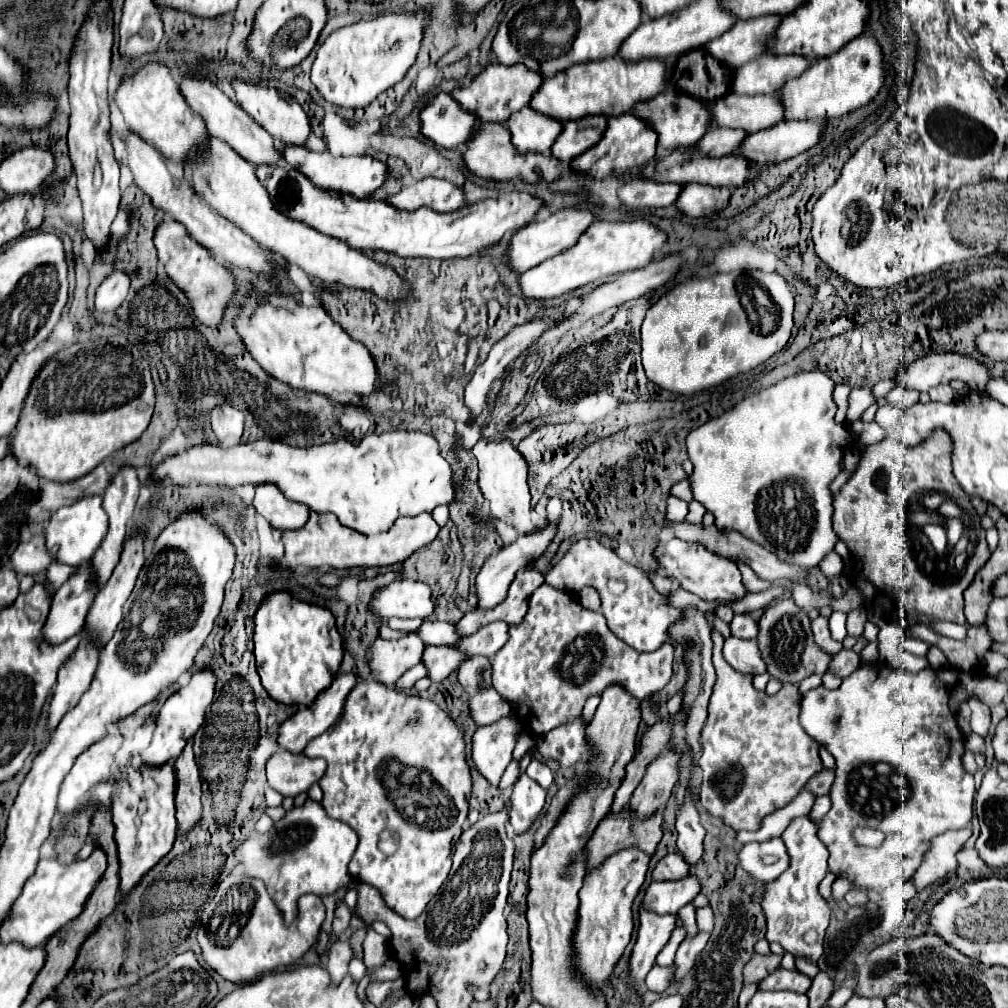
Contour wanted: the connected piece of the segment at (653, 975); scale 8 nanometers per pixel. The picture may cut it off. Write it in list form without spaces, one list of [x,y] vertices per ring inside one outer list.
[[[655,964],[651,968],[651,972],[649,972],[649,976],[645,978],[647,988],[653,990],[653,992],[663,992],[665,988],[669,988],[675,982],[673,968],[677,968],[677,966],[675,964],[671,964],[671,966],[659,966],[659,964]]]

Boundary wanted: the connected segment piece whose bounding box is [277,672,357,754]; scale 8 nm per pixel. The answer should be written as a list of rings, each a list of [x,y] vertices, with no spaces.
[[[355,672],[339,674],[339,676],[333,680],[333,684],[317,696],[317,700],[315,700],[315,704],[313,704],[311,708],[301,708],[297,714],[293,714],[289,720],[283,722],[283,726],[279,728],[279,738],[277,738],[279,746],[281,746],[283,750],[293,752],[293,754],[301,754],[303,748],[309,744],[309,740],[321,736],[321,732],[325,732],[325,730],[341,716],[343,706],[345,706],[345,698],[347,698],[349,692],[353,690],[355,682],[357,682],[357,674],[355,674]]]

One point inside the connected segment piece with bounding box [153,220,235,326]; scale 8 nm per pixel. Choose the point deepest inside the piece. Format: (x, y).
(208, 285)

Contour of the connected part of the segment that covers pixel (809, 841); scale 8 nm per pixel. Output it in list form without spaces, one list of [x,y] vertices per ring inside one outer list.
[[[809,814],[791,820],[791,824],[781,836],[791,856],[791,866],[781,878],[777,878],[765,888],[763,896],[763,910],[767,918],[767,940],[779,942],[783,950],[793,954],[793,958],[807,958],[811,962],[817,962],[819,956],[823,954],[825,928],[829,926],[827,902],[817,892],[817,884],[827,874],[829,852],[817,832],[819,824]]]

